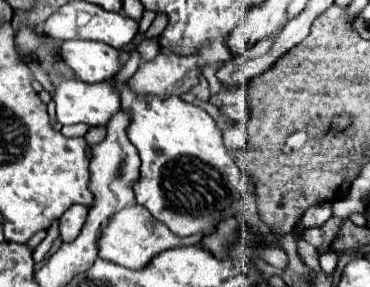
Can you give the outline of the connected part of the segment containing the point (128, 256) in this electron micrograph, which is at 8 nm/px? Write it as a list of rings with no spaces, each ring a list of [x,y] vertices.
[[[128,206],[120,212],[114,214],[114,218],[110,220],[110,224],[102,230],[102,236],[98,240],[98,248],[100,248],[100,258],[132,268],[132,270],[142,270],[144,266],[150,264],[150,260],[170,248],[176,246],[186,246],[186,244],[198,244],[203,236],[186,236],[186,238],[178,238],[174,236],[166,226],[162,226],[162,222],[156,222],[146,208],[142,206]]]

